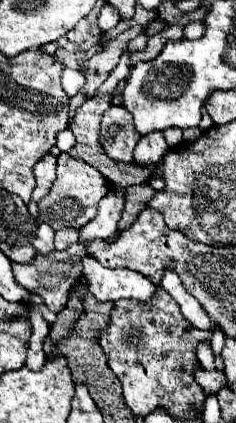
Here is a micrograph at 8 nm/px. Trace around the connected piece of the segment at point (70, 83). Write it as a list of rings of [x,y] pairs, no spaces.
[[[64,69],[62,71],[62,87],[68,97],[74,97],[78,89],[82,87],[82,83],[84,83],[84,77],[78,73],[78,70]]]

